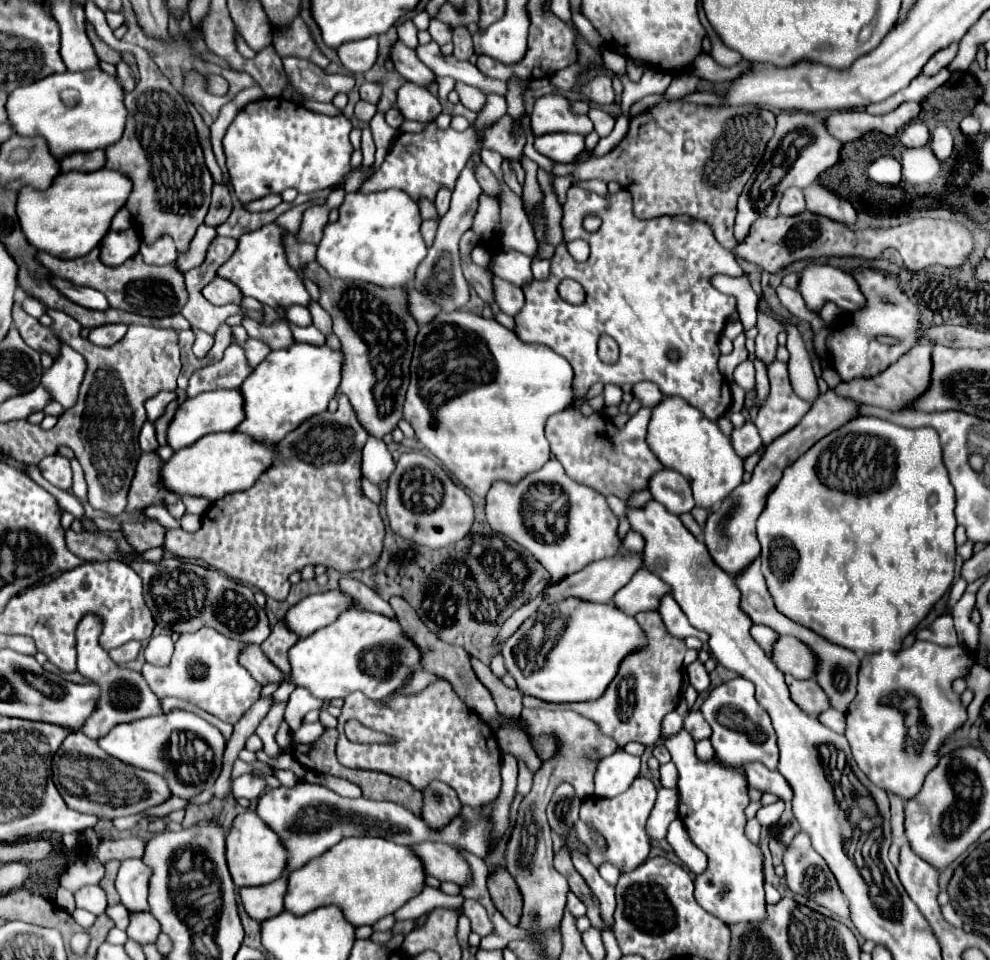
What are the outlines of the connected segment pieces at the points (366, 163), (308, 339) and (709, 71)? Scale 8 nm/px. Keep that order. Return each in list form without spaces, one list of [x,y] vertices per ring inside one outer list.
[[[362,130],[362,166],[370,168],[374,164],[374,140],[372,140],[372,132],[370,130]]]
[[[290,324],[290,328],[292,328],[292,334],[294,334],[296,342],[306,342],[306,344],[314,344],[314,346],[324,346],[326,344],[326,338],[314,326],[300,328],[300,326]]]
[[[700,52],[694,62],[694,74],[700,76],[702,80],[716,82],[716,84],[730,82],[732,78],[736,78],[736,74],[742,74],[746,68],[748,68],[748,62],[740,62],[738,66],[732,66],[732,68],[722,68],[706,52]]]

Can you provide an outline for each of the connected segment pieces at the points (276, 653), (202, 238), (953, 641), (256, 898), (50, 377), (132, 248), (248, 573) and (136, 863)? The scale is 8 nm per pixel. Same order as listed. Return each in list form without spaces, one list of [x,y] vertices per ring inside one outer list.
[[[278,622],[274,628],[272,628],[272,634],[268,636],[268,640],[264,640],[260,644],[262,652],[268,656],[268,660],[278,668],[282,670],[284,674],[288,674],[288,650],[294,646],[298,638],[286,630],[284,622]]]
[[[202,224],[188,246],[188,252],[184,252],[184,262],[180,262],[180,266],[192,266],[192,268],[200,266],[200,262],[204,262],[204,254],[214,236],[216,236],[216,230],[212,226]]]
[[[938,616],[928,628],[922,628],[916,634],[920,640],[930,640],[943,647],[958,645],[958,636],[952,624],[952,616]]]
[[[278,878],[270,884],[264,884],[264,886],[240,888],[238,894],[240,894],[240,900],[242,900],[242,906],[244,906],[246,914],[252,920],[258,920],[258,922],[280,914],[286,884],[288,884],[288,880]]]
[[[60,344],[60,354],[54,364],[44,370],[42,386],[56,398],[64,408],[74,406],[80,382],[84,378],[84,358],[68,344]]]
[[[136,228],[122,232],[108,230],[100,242],[100,260],[110,266],[120,266],[130,256],[136,256],[140,248],[140,234]]]
[[[338,394],[338,410],[334,414],[322,412],[296,430],[286,434],[276,444],[274,464],[260,474],[250,490],[234,492],[214,502],[204,518],[198,532],[188,534],[180,528],[166,530],[164,548],[184,560],[196,560],[208,568],[224,572],[228,578],[256,586],[274,600],[286,600],[290,592],[288,576],[302,570],[306,564],[326,564],[338,572],[364,570],[372,566],[384,540],[384,522],[378,506],[360,492],[360,450],[368,438],[368,432],[360,424],[346,394]]]
[[[132,858],[124,860],[118,870],[116,878],[116,890],[120,894],[122,904],[136,912],[136,910],[148,910],[148,866],[142,864],[142,860]]]

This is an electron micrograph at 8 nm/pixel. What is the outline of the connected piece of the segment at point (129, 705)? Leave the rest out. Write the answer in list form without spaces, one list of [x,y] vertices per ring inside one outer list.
[[[86,614],[82,618],[82,622],[76,628],[76,650],[78,650],[78,672],[88,680],[98,684],[100,690],[110,690],[106,694],[100,696],[96,710],[90,714],[90,718],[84,722],[82,732],[88,738],[100,738],[100,734],[106,734],[112,726],[122,724],[122,722],[130,722],[130,720],[140,720],[146,716],[160,716],[164,714],[160,698],[156,698],[156,694],[150,690],[150,686],[146,684],[144,676],[136,670],[130,668],[122,668],[116,662],[112,662],[112,658],[108,656],[108,652],[102,650],[98,638],[102,634],[102,622],[96,614]]]

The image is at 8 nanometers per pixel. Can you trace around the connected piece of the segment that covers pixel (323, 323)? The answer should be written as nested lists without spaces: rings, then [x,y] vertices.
[[[311,300],[308,305],[308,310],[310,310],[310,314],[312,314],[312,324],[316,326],[316,328],[320,328],[322,330],[322,334],[330,334],[330,330],[332,330],[332,322],[330,322],[330,318],[328,318],[328,314],[320,308],[318,302]]]

